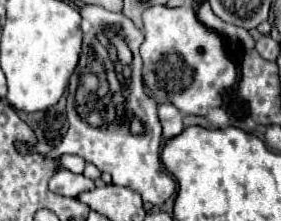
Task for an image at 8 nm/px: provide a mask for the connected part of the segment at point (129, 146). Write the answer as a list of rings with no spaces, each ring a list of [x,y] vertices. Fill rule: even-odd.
[[[129,19],[129,49],[133,49],[133,81],[129,83],[129,101],[125,101],[125,113],[133,113],[141,123],[145,125],[143,135],[131,133],[129,125],[125,121],[113,121],[113,125],[105,125],[105,129],[89,129],[85,121],[77,121],[77,111],[73,109],[73,97],[75,97],[75,83],[69,87],[67,97],[67,119],[69,119],[69,131],[63,137],[61,145],[54,147],[45,155],[47,159],[57,158],[63,153],[75,153],[83,157],[87,163],[93,163],[101,173],[111,173],[113,183],[133,189],[141,195],[143,201],[149,201],[153,205],[165,203],[175,193],[175,181],[169,173],[163,173],[163,163],[159,157],[161,145],[163,145],[163,133],[161,133],[161,121],[157,115],[157,101],[145,93],[145,77],[143,77],[143,61],[139,55],[139,47],[143,43],[143,33],[131,23]]]

